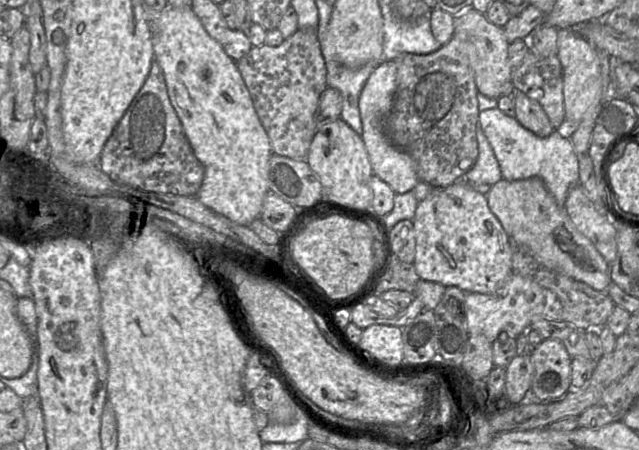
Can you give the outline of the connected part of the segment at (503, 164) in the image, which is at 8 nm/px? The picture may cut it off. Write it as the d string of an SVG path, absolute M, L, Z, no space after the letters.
M498 108L479 112L478 123L494 151L502 179L515 181L539 177L557 203L565 206L570 190L579 184L578 156L568 137L569 131L554 130L548 137L541 138Z

